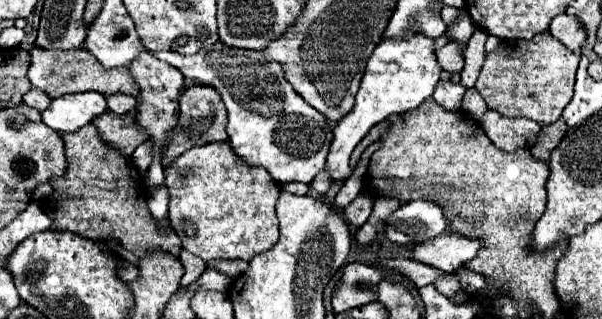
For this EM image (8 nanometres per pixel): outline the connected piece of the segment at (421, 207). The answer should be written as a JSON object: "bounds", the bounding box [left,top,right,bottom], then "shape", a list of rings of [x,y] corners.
{"bounds":[384,199,448,245],"shape":[[[416,199],[400,205],[386,221],[384,235],[400,245],[416,245],[448,229],[448,217],[432,201]]]}

